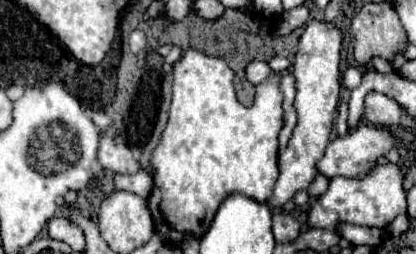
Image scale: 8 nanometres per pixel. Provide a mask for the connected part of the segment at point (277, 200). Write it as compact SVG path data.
M309 22L299 38L299 50L293 58L295 62L295 110L297 124L293 128L291 140L283 152L279 152L279 180L275 184L275 192L267 202L269 208L279 210L287 200L293 198L297 190L307 190L307 186L317 176L315 162L323 156L329 134L333 126L333 118L337 112L341 84L339 84L339 50L341 50L341 28L337 24L325 22Z

